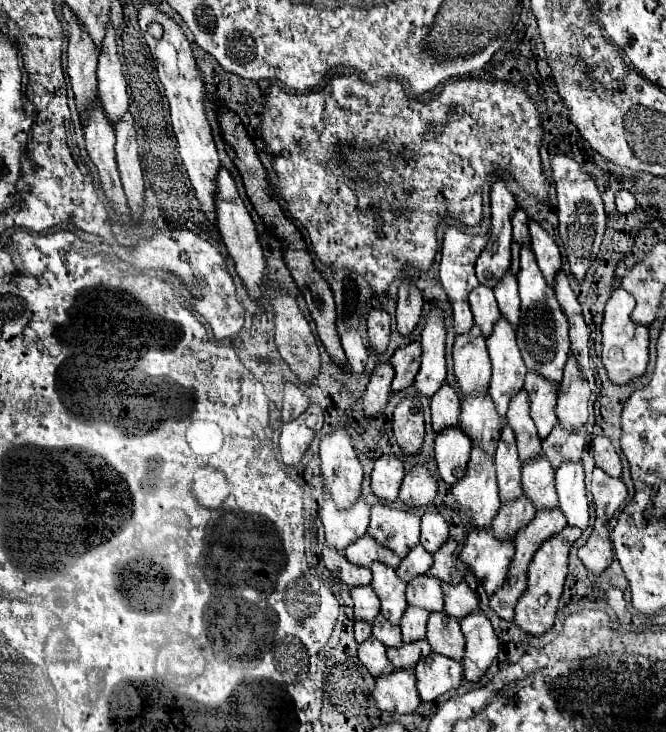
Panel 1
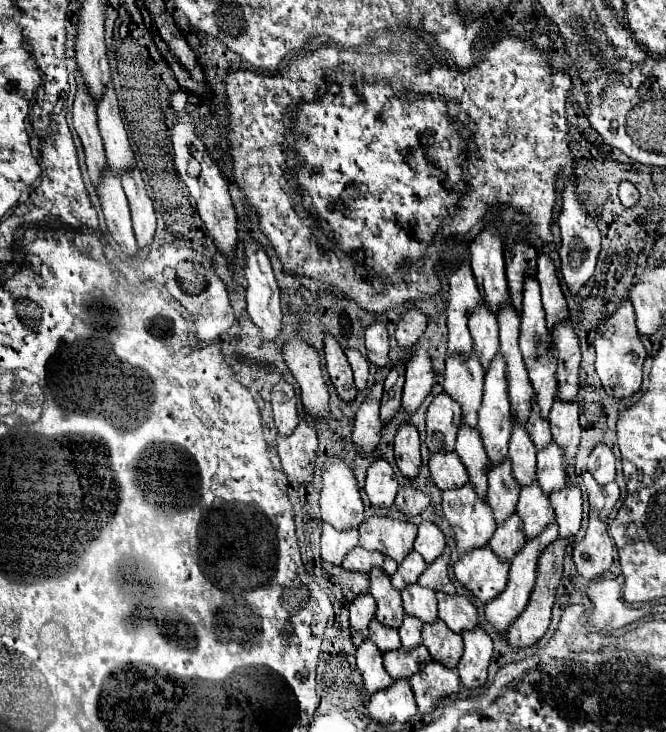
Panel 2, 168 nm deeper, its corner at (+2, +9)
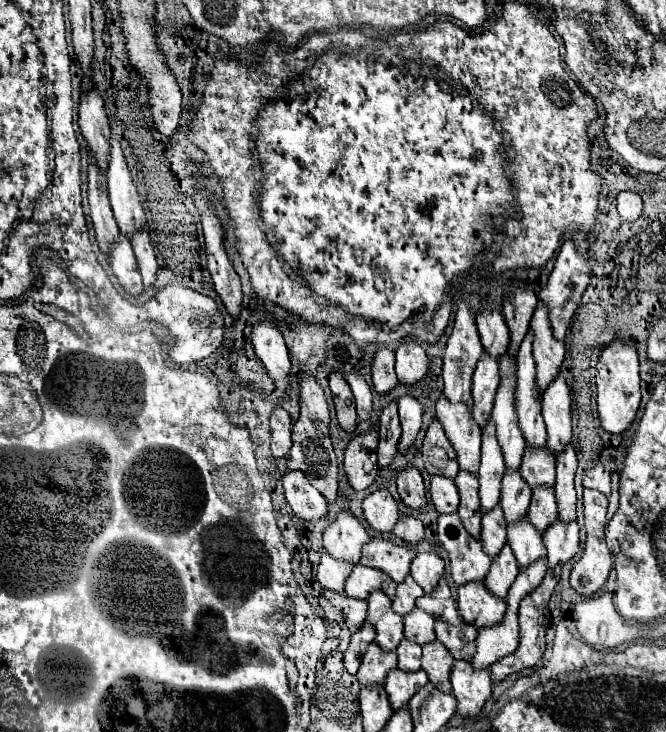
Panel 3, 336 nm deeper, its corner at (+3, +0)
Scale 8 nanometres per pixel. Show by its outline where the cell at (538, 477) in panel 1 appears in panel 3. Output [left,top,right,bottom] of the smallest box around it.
[508,516,546,568]

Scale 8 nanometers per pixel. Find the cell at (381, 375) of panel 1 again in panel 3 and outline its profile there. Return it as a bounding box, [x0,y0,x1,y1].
[344,428,378,490]

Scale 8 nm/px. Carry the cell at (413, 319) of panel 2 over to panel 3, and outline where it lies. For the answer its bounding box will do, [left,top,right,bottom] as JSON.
[396,340,428,384]

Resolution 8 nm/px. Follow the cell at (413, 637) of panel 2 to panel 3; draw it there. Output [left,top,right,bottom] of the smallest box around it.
[396,638,422,672]

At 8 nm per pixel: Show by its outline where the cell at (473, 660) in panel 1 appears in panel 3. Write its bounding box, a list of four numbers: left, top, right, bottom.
[452,660,492,716]

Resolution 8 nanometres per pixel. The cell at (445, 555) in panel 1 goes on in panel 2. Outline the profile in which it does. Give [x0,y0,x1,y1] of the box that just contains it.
[419,549,455,595]

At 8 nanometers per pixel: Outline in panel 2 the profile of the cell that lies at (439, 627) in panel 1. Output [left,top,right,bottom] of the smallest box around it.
[423,623,463,669]

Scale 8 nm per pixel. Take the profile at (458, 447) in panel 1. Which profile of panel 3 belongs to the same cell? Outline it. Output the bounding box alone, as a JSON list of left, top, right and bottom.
[430,476,460,512]

